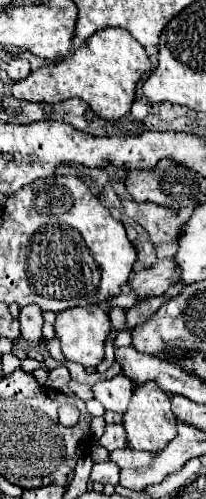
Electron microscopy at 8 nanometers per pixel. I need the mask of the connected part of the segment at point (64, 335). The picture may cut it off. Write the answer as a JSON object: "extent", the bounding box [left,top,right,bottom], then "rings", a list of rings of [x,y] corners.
{"extent":[55,305,111,367],"rings":[[[85,305],[79,309],[67,309],[63,313],[57,313],[55,333],[61,341],[65,359],[81,363],[83,367],[97,367],[105,359],[105,341],[111,335],[111,321],[107,311],[99,305]]]}

